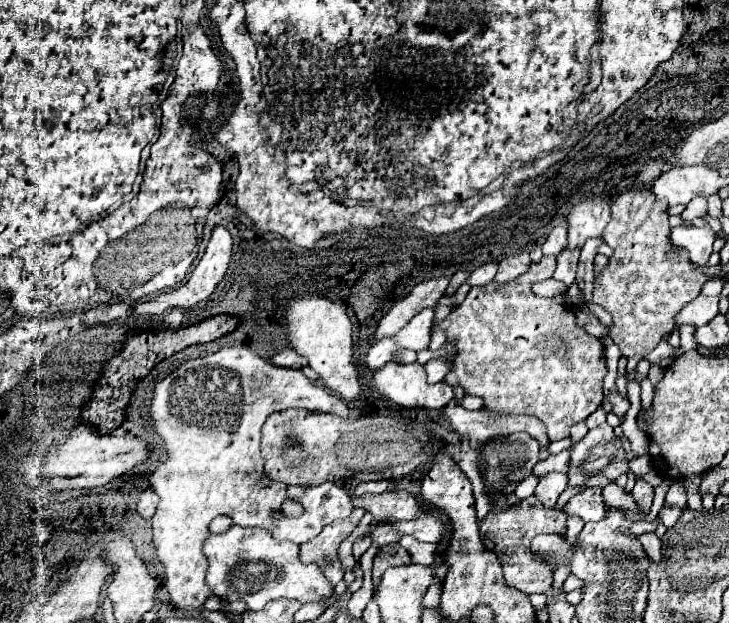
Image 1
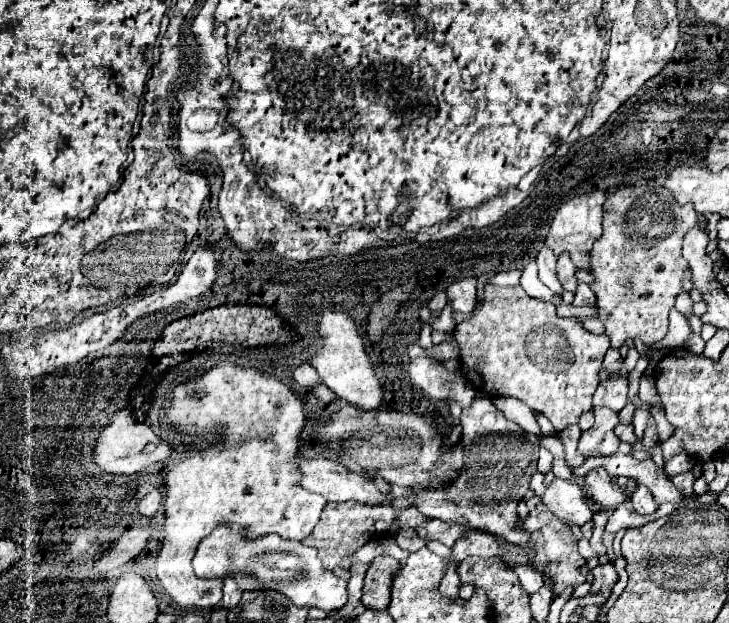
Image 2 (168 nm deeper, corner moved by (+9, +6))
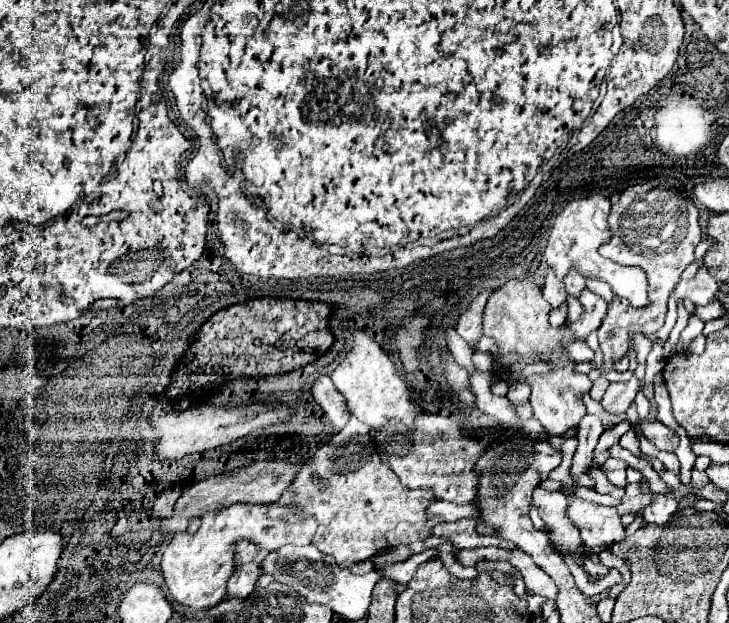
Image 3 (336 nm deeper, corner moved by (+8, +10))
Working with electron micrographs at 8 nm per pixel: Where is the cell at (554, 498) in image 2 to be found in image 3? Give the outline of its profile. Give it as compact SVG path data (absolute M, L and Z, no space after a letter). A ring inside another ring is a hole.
M569 498L567 516L581 532L581 540L587 548L623 542L627 538L625 526L615 508L605 508L579 498Z

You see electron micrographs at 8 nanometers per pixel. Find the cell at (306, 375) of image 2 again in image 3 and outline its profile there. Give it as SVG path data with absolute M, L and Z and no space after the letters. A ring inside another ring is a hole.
M321 376L321 378L313 384L311 394L313 394L313 398L319 402L319 406L325 410L327 418L331 420L331 424L333 424L337 430L341 430L341 428L347 424L351 412L349 412L349 406L347 406L347 402L345 402L345 398L335 390L331 378L329 378L329 376Z

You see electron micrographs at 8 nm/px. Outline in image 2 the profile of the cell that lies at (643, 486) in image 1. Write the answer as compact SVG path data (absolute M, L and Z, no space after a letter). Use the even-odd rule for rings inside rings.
M638 484L638 488L632 492L630 502L632 502L636 514L652 514L658 508L652 494L650 494L650 490L646 486L642 486L642 484Z

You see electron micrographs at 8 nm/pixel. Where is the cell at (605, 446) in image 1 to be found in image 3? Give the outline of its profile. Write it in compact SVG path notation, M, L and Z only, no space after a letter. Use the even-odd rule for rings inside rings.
M635 376L629 382L609 384L609 388L607 388L607 392L605 392L603 400L601 400L601 406L607 412L621 414L621 412L625 412L631 406L631 402L635 400L639 390L641 390L641 380L637 380Z

